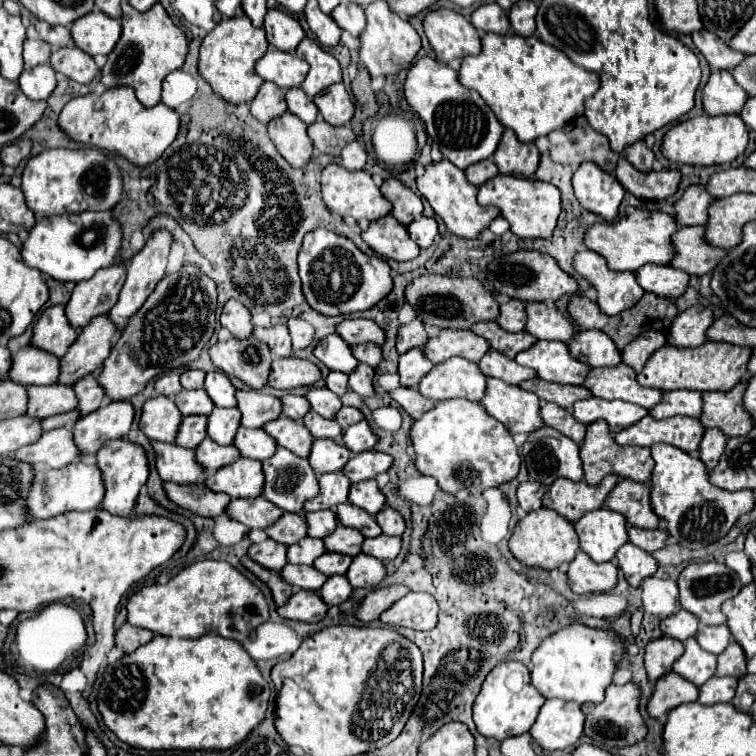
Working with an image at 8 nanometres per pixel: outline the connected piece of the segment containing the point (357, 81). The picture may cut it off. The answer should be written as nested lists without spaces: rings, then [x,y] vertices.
[[[359,66],[359,72],[357,72],[357,76],[353,78],[351,88],[353,88],[355,98],[361,102],[363,112],[377,114],[377,102],[375,102],[373,90],[371,90],[371,76],[369,76],[369,72],[367,72],[363,66]]]

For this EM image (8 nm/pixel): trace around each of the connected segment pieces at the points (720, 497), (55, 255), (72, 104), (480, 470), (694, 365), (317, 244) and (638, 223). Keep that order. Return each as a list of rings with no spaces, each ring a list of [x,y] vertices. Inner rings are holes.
[[[653,444],[651,458],[655,460],[655,468],[651,474],[651,506],[653,512],[667,520],[667,532],[673,536],[683,548],[699,550],[721,540],[729,528],[737,522],[741,514],[747,514],[755,506],[753,492],[725,492],[709,484],[707,470],[699,458],[681,452],[669,444]]]
[[[111,210],[105,212],[81,212],[39,218],[31,228],[29,238],[21,248],[25,264],[41,270],[43,274],[59,282],[81,282],[89,280],[97,270],[115,264],[117,254],[123,246],[123,232]]]
[[[113,86],[97,96],[93,92],[69,100],[59,116],[59,126],[75,142],[89,144],[107,152],[119,152],[133,164],[145,166],[161,158],[167,146],[175,140],[179,132],[179,114],[163,102],[153,108],[145,108],[137,100],[131,86]]]
[[[463,398],[437,402],[435,408],[415,420],[409,438],[415,450],[417,470],[435,478],[439,488],[447,494],[455,494],[461,488],[477,494],[501,486],[511,482],[521,466],[519,448],[503,424],[493,420],[477,402],[467,402]]]
[[[705,342],[697,348],[659,348],[645,364],[645,368],[637,374],[637,382],[641,386],[651,386],[661,392],[671,390],[697,390],[697,392],[727,392],[731,390],[747,372],[747,362],[751,356],[751,348]]]
[[[323,228],[309,232],[299,252],[299,276],[303,282],[303,294],[311,308],[327,316],[353,314],[373,308],[393,288],[389,272],[391,268],[385,260],[379,256],[363,254],[349,238]]]
[[[631,208],[623,218],[613,222],[595,222],[589,232],[585,232],[585,246],[607,260],[607,266],[615,272],[635,272],[645,264],[669,264],[671,250],[671,234],[677,230],[677,224],[671,214],[651,212],[643,208]]]

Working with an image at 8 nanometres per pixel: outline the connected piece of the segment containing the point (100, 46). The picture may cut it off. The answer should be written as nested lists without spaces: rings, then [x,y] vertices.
[[[93,10],[73,22],[71,36],[77,48],[91,56],[109,54],[121,36],[121,22],[105,16],[101,10]]]

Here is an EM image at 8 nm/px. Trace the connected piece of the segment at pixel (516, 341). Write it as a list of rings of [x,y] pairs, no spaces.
[[[477,322],[477,324],[473,324],[471,330],[477,336],[485,338],[493,350],[497,350],[497,352],[501,352],[501,354],[505,354],[509,358],[513,358],[521,350],[531,348],[533,342],[537,340],[535,336],[529,336],[525,330],[523,332],[517,332],[517,334],[499,330],[495,322]]]

